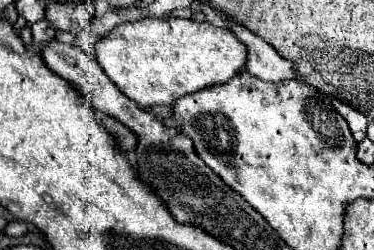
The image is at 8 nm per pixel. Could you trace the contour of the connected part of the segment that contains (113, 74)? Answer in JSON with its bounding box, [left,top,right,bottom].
[96,18,248,108]

